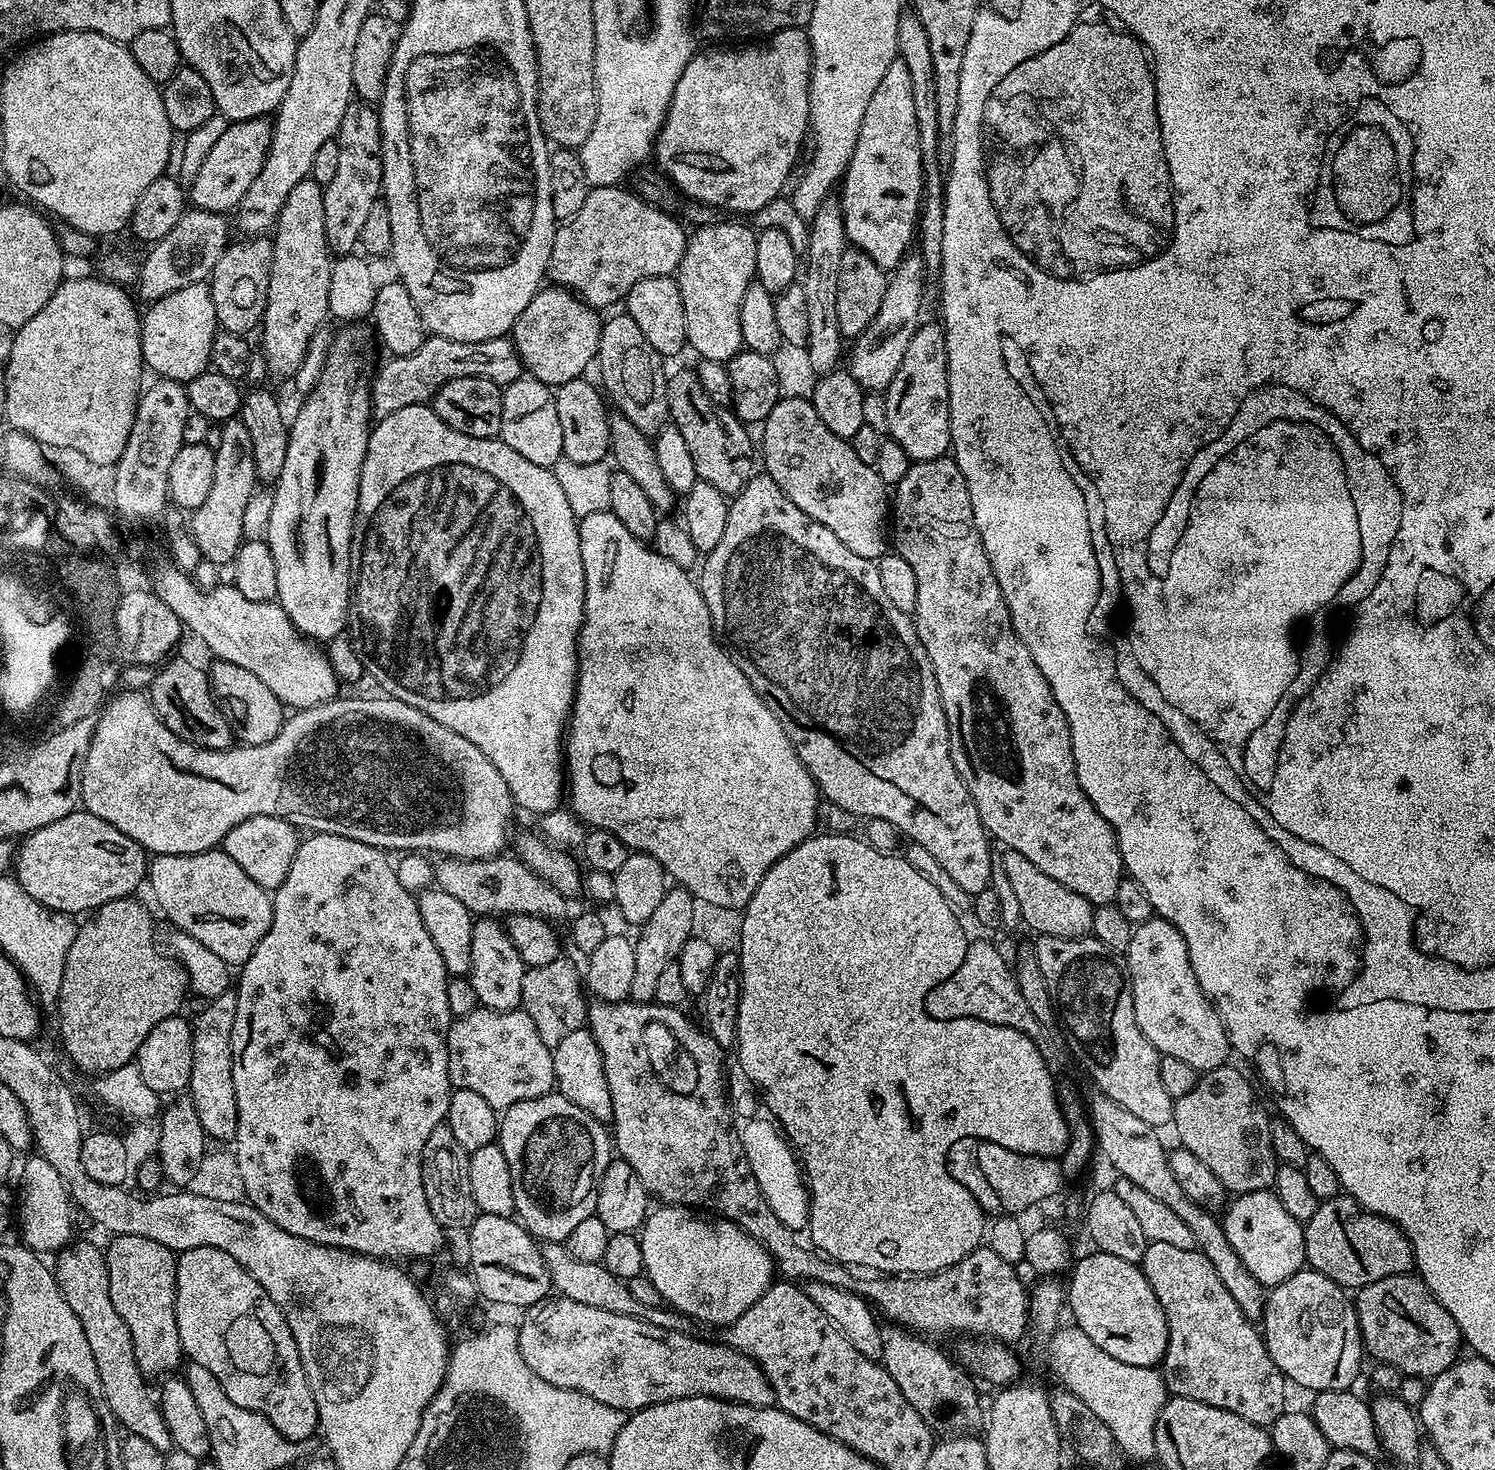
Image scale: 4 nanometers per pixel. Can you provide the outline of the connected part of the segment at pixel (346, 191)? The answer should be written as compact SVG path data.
M368 102L348 104L346 114L342 114L338 143L340 145L338 171L334 174L334 182L323 185L326 242L329 252L345 254L351 253L360 244L360 235L362 226L366 226L366 217L370 215L370 210L382 196L384 167L379 111Z

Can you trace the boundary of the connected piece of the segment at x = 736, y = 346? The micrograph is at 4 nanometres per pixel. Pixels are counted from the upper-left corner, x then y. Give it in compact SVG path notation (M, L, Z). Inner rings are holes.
M705 224L687 237L682 262L676 267L674 279L682 294L682 310L686 314L687 347L697 352L700 360L713 360L727 365L744 348L742 342L742 298L756 280L757 229L744 224Z

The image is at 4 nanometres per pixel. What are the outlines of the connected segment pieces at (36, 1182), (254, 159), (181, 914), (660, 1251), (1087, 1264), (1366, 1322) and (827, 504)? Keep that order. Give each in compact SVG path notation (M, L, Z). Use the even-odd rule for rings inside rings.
M39 1154L31 1155L23 1168L22 1176L20 1178L20 1192L18 1188L18 1197L16 1200L16 1220L20 1222L20 1230L22 1232L21 1241L32 1251L38 1254L45 1254L44 1252L57 1253L61 1248L65 1248L71 1243L74 1232L74 1206L71 1202L71 1196L68 1195L68 1190L64 1184L58 1170L50 1165L50 1162Z
M268 118L229 123L226 134L218 138L218 143L210 149L210 154L206 154L206 162L202 162L198 174L190 182L190 200L195 207L223 214L240 207L246 190L250 190L250 182L258 178L266 162L272 141L272 125L273 121Z
M222 850L199 852L193 856L158 856L149 863L147 883L152 883L152 896L156 904L168 915L173 929L190 934L190 938L198 938L206 950L218 954L222 962L230 966L243 966L254 954L258 942L270 930L272 921L272 896L234 862Z
M678 1204L656 1206L639 1229L643 1275L654 1282L661 1301L692 1320L727 1326L774 1282L774 1257L750 1234L723 1218L709 1218Z
M1092 1250L1089 1256L1075 1261L1071 1269L1072 1281L1066 1284L1066 1308L1072 1311L1076 1319L1076 1328L1094 1342L1094 1346L1106 1350L1110 1358L1118 1358L1118 1362L1126 1362L1126 1366L1157 1367L1163 1361L1168 1345L1168 1323L1166 1314L1150 1286L1146 1282L1144 1270L1139 1264L1126 1262L1126 1258L1114 1258L1114 1254L1106 1254L1099 1250Z
M1405 1274L1370 1282L1355 1293L1354 1303L1360 1320L1360 1339L1367 1355L1369 1352L1377 1356L1379 1363L1394 1366L1405 1377L1437 1376L1461 1355L1458 1322L1450 1318L1450 1310L1434 1298L1419 1275Z
M799 396L798 398L782 398L774 406L774 410L770 410L770 414L762 422L764 428L764 468L763 471L770 478L774 478L774 482L778 482L778 486L782 490L782 494L786 494L786 498L790 498L790 502L794 502L794 506L798 506L798 510L802 510L802 514L809 516L814 522L822 522L822 526L826 526L826 530L831 530L833 534L846 545L846 550L854 550L854 554L858 554L858 558L866 558L867 560L876 562L890 548L890 488L882 482L882 478L876 473L873 465L861 462L858 454L854 454L851 443L842 438L838 438L838 434L833 434L826 427L826 422L822 422L822 418L818 418L818 410L814 410L811 399Z

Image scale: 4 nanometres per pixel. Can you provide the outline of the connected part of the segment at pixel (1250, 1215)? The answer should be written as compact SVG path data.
M1275 1191L1239 1193L1223 1209L1222 1223L1226 1238L1250 1272L1263 1286L1275 1286L1286 1282L1305 1267L1304 1224L1287 1212L1278 1202Z

